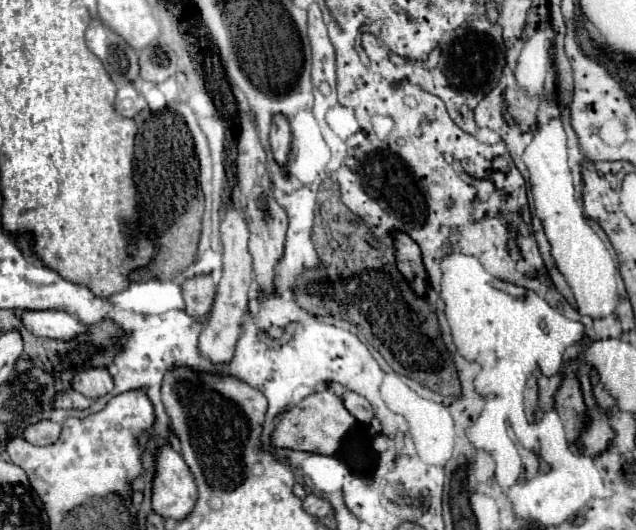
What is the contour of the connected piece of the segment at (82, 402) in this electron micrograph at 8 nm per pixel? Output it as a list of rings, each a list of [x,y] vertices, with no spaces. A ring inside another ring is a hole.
[[[68,391],[68,393],[62,393],[62,395],[56,395],[54,399],[54,407],[58,409],[88,409],[92,405],[92,399],[76,393],[76,391]]]

